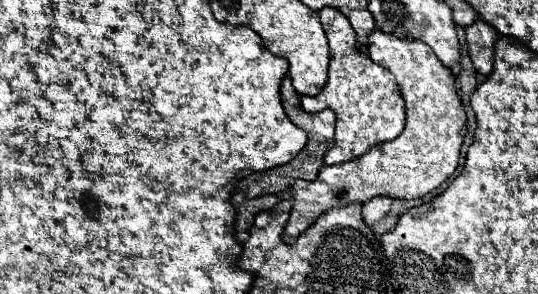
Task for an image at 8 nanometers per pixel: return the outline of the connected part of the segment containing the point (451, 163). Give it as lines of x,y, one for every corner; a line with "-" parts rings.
378,28
372,32
372,36
368,36
368,56
376,64
388,68
394,74
400,94
406,102
406,128
392,142
382,142
382,144
370,148
364,156
350,160
348,164
322,166
316,180
294,180
286,192
292,198
290,220
282,232
282,240
286,244
294,244
296,238
312,224
312,220
316,220
322,212
326,212
330,208
342,208
342,206
348,206
354,202
364,204
376,196
388,196
388,198
398,198
398,200
416,200
416,198
426,196
434,188
438,188
456,170
460,148
462,148
462,142
466,136
466,114
464,114
460,98
456,94
454,74
444,64
440,64
440,60
428,48
428,44
414,42
414,40
398,40
390,34
380,32

